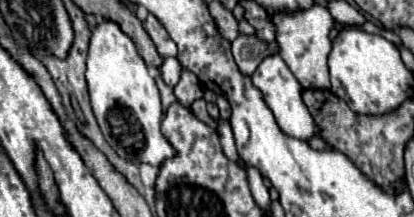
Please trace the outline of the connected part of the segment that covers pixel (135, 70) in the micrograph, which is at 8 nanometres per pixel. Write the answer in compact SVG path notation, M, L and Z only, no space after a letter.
M102 20L90 38L88 70L86 70L90 102L98 126L106 142L124 158L134 164L148 162L160 166L166 158L174 156L174 148L160 132L162 104L156 82L148 74L132 38L120 30L116 22Z

